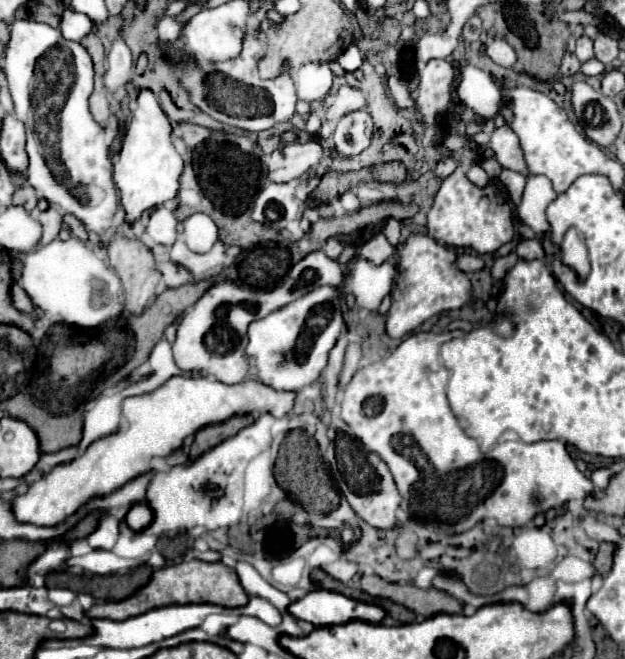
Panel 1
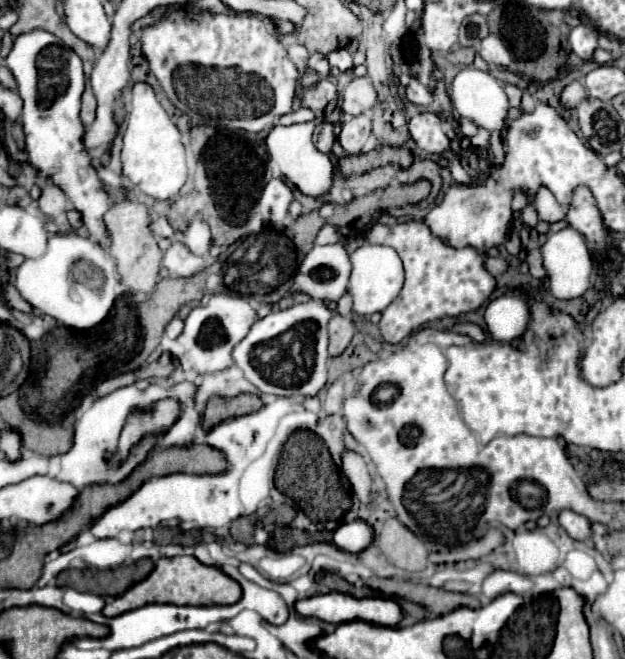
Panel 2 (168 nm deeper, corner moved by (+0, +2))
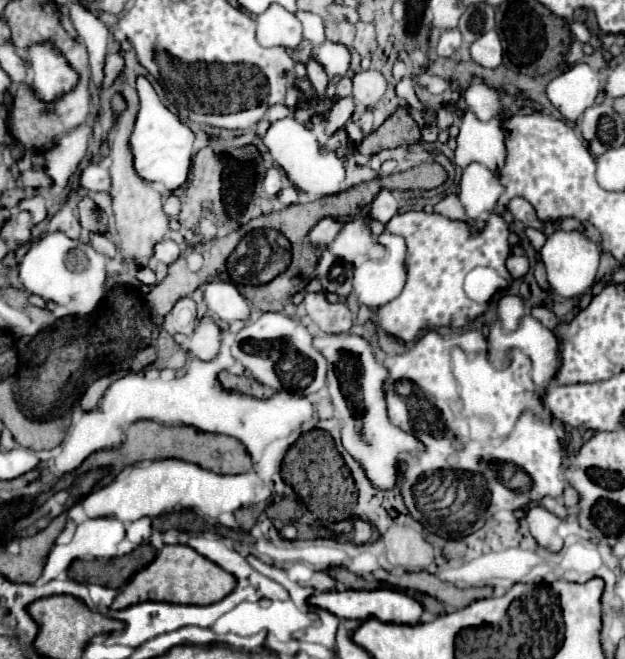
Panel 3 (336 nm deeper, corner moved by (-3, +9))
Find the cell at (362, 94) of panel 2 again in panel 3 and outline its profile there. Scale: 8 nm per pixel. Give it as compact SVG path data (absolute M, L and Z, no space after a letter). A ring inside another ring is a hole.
M374 68L362 70L354 76L352 96L356 104L364 104L370 108L384 96L384 92L386 92L386 80L378 70Z

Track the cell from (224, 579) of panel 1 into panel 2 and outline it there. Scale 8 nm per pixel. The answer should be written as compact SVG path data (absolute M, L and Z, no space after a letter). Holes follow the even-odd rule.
M161 557L151 575L135 583L123 595L111 599L103 607L105 617L117 617L125 611L139 609L147 603L173 603L173 605L233 605L241 599L243 591L235 579L221 573L219 567L203 565L195 557Z

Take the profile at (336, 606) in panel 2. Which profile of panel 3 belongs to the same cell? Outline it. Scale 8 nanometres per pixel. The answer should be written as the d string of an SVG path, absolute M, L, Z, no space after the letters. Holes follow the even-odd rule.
M344 590L344 592L314 592L308 600L312 606L324 608L332 614L336 614L338 618L346 618L346 620L370 620L370 618L378 618L382 622L392 622L392 624L416 624L420 622L420 616L424 612L422 604L410 596L406 596L404 592L398 590Z

